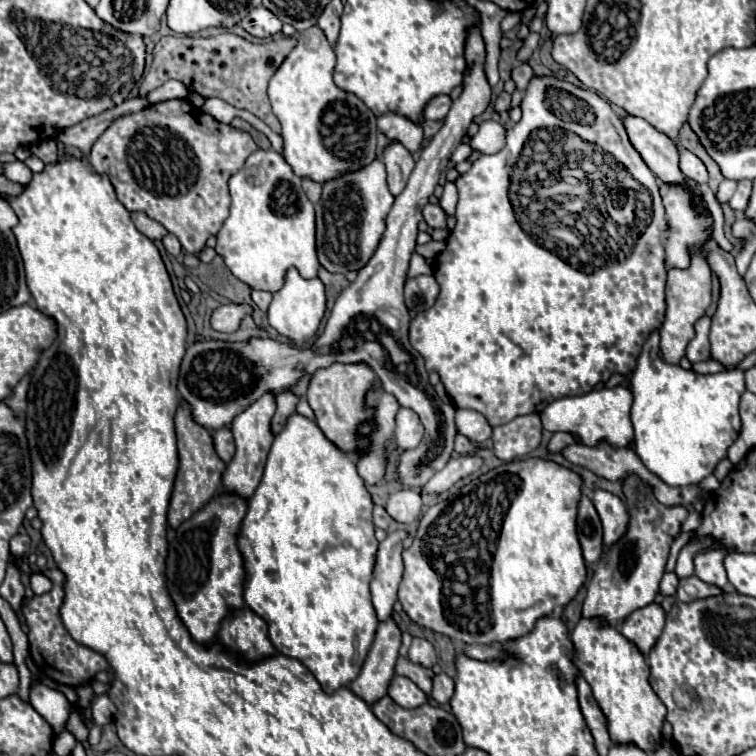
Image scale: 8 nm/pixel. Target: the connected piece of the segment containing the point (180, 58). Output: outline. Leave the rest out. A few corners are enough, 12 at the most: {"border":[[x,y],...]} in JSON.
{"border":[[162,37],[140,97],[170,79],[260,117],[294,37]]}

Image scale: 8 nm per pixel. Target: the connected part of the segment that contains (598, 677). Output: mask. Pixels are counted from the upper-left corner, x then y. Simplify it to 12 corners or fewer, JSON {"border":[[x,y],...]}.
{"border":[[602,617],[572,631],[574,663],[612,741],[654,751],[666,707],[646,655]]}

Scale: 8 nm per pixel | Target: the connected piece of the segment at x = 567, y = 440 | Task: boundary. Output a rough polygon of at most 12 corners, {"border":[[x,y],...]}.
{"border":[[554,433],[548,449],[560,453],[576,441],[572,433]]}

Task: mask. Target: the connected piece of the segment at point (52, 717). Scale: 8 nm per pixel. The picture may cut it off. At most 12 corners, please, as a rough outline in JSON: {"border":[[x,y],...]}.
{"border":[[32,683],[30,705],[52,727],[66,729],[72,703],[58,689]]}

